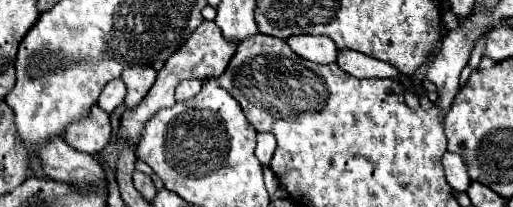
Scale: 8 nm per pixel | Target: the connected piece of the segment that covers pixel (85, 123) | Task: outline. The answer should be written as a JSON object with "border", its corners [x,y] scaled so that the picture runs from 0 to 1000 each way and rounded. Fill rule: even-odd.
{"border":[[[191,502],[175,512],[175,560],[140,589],[121,647],[129,696],[136,696],[144,725],[172,744],[195,734],[214,686],[214,657],[218,657],[214,570],[203,531],[195,531]]]}

